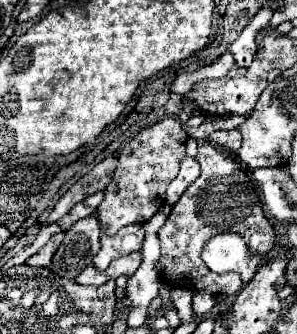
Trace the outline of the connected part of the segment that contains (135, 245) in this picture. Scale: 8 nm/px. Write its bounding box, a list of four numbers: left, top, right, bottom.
[93,224,145,270]

